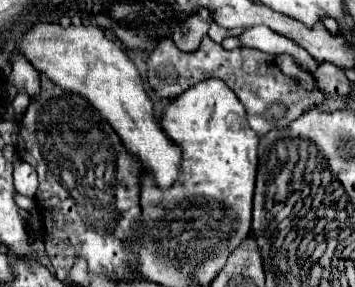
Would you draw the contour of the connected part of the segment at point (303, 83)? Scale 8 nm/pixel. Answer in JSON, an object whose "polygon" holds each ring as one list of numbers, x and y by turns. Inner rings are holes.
{"polygon":[[209,36,203,38,201,48,193,54,181,52,173,44,173,40,161,40,159,46,155,46,147,58,147,72,149,72,147,78,149,78,153,92,161,98,177,98,179,94,183,94,187,88,201,82,203,78,223,80,245,106,249,126,259,136,267,134,275,126,287,126,287,122,299,118,303,112,319,106,325,100,325,94,315,86,313,76,301,70,291,56,271,56,271,54,265,54,253,48,225,50,221,44,213,42],[273,104,285,106,289,116,283,116,278,122,267,120,263,114]]}

